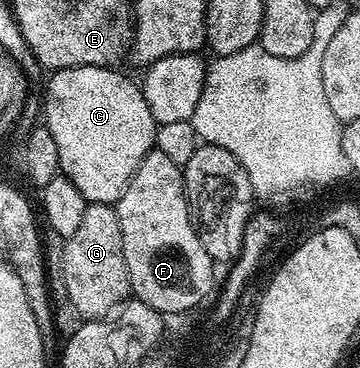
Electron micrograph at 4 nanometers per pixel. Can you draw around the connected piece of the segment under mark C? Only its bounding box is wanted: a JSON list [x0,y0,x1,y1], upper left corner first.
[43,67,156,205]

